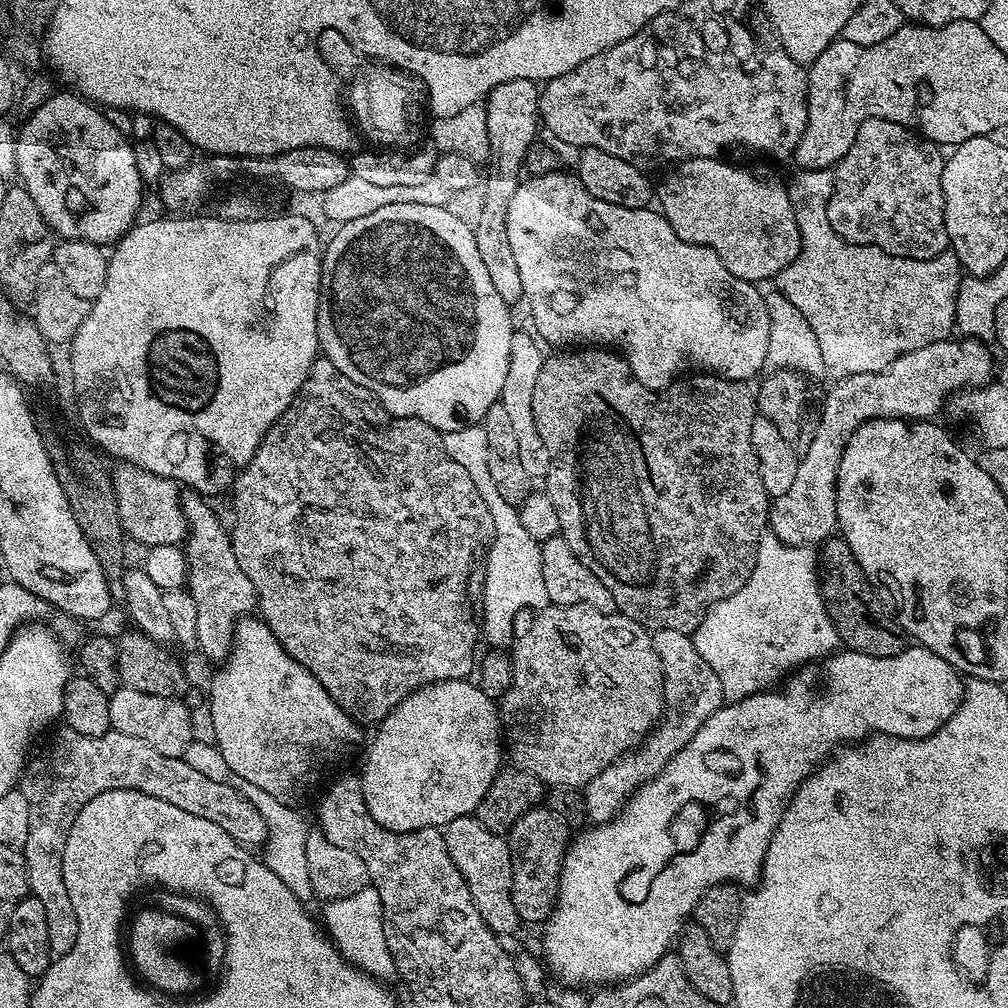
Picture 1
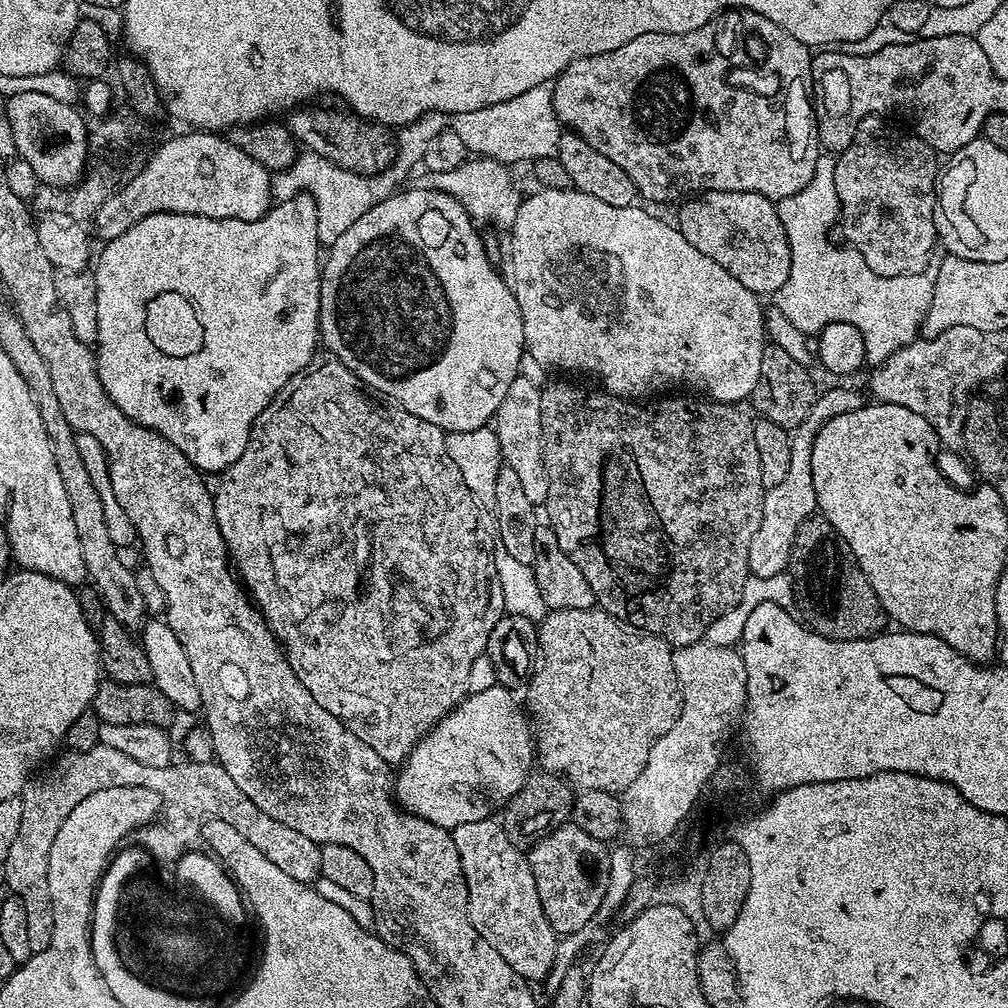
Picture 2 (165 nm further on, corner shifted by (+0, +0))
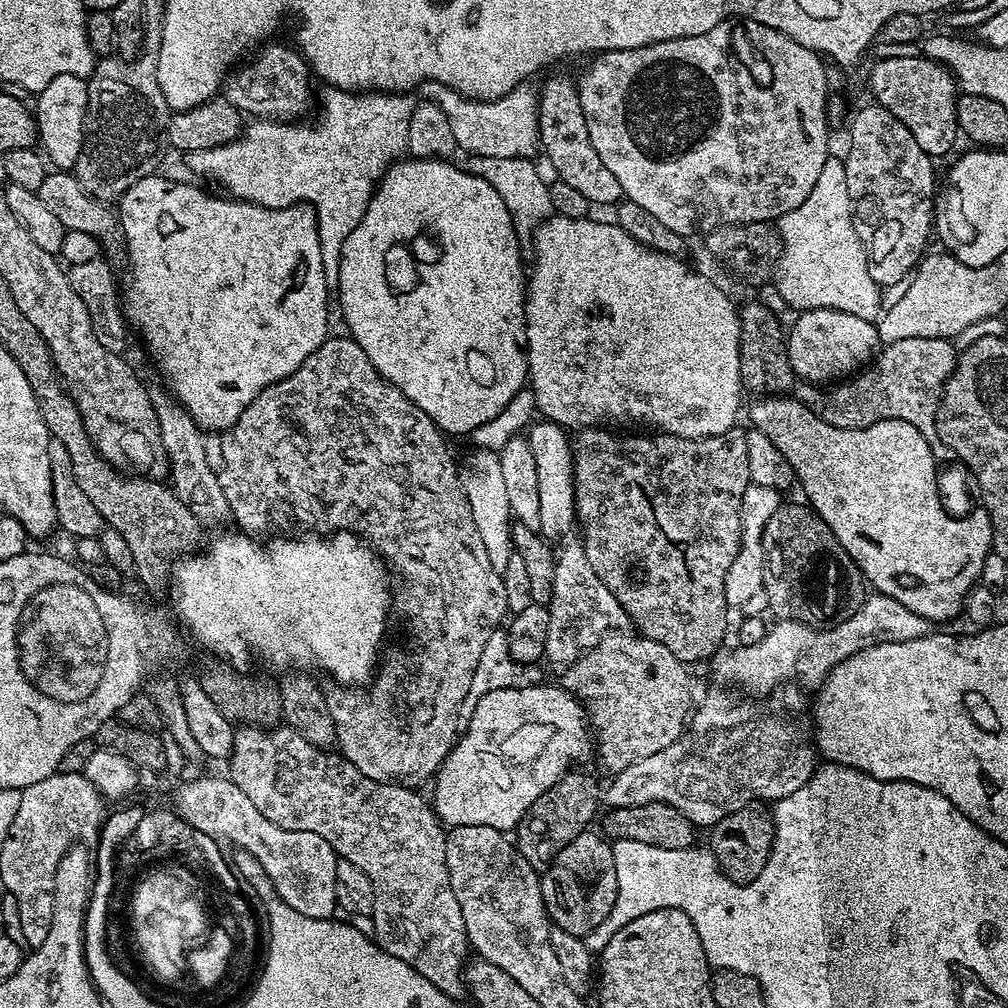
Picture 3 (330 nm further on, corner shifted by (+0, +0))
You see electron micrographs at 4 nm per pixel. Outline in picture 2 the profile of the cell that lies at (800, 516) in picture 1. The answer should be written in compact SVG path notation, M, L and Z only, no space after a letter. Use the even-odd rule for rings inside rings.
M828 388L825 392L823 389L817 395L810 414L806 414L804 421L794 429L792 449L790 450L790 470L786 470L786 475L782 477L782 482L778 482L778 486L765 491L762 522L758 526L758 534L754 534L754 538L750 538L748 570L755 579L774 578L789 567L792 560L792 547L798 542L796 539L798 530L802 526L802 522L812 519L817 511L814 482L810 474L810 456L812 443L818 430L822 430L822 426L826 422L830 422L830 418L834 418L838 414L846 414L850 410L863 408L865 403L865 397L860 397L852 388Z

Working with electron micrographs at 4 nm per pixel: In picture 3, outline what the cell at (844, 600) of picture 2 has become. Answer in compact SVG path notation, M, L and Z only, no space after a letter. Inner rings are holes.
M781 503L764 531L764 591L776 620L797 620L813 626L835 626L865 602L866 581L859 566L834 538L830 526L807 503Z

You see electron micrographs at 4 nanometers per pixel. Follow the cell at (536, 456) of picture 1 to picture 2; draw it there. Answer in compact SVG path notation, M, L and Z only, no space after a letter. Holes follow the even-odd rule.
M521 374L510 382L510 390L506 390L506 398L498 406L494 417L496 437L500 443L501 461L520 481L526 498L534 505L543 505L546 494L550 490L550 478L544 465L544 443L542 442L542 388L538 383L527 380L527 375Z

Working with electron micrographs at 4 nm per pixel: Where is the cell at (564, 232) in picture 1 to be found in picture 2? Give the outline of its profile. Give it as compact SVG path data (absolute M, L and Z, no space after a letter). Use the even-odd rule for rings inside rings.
M573 187L566 190L540 188L536 190L533 196L525 195L521 199L518 218L514 218L514 226L510 230L510 236L512 236L512 276L510 275L510 283L512 285L512 293L516 295L520 312L524 315L524 346L527 355L529 357L533 356L544 368L557 368L560 374L568 374L564 372L585 372L586 375L600 380L599 387L612 396L652 398L657 394L671 393L673 390L687 390L689 393L703 394L707 399L717 400L719 404L733 404L739 400L748 400L751 397L754 386L758 386L758 374L762 374L762 354L766 347L766 333L764 331L765 309L763 307L760 308L761 301L756 293L746 290L746 286L742 286L742 282L738 282L738 278L734 278L729 272L722 270L722 266L718 266L718 262L714 262L714 258L706 258L706 254L702 254L702 250L698 250L695 246L690 246L690 242L686 242L686 238L681 234L679 227L675 223L667 224L666 221L659 220L656 216L651 216L646 209L640 207L623 208L622 206L610 206L599 198L590 198L590 194L577 192Z

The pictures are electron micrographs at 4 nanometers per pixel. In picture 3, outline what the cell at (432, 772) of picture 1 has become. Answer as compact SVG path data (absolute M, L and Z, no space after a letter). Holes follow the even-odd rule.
M528 684L525 688L521 686L513 686L506 690L490 690L490 694L482 694L482 698L478 698L478 702L474 706L474 714L468 720L468 727L459 733L458 739L453 744L452 749L448 751L447 758L442 762L439 772L434 777L434 785L436 784L436 800L434 799L434 811L440 818L440 823L449 829L458 826L494 826L494 830L505 834L511 833L520 825L520 819L526 814L526 810L530 810L530 806L534 806L534 802L538 802L538 798L542 798L542 794L546 790L550 790L550 786L554 786L554 782L561 780L567 772L573 771L574 766L580 766L584 759L594 752L594 736L590 731L590 721L584 711L584 705L576 699L575 696L562 686L556 688L552 684Z

